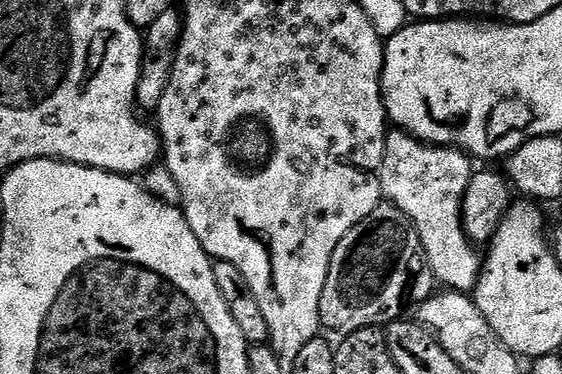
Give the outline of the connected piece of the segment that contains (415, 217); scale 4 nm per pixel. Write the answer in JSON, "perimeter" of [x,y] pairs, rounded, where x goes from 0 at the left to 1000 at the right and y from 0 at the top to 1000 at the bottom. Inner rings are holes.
{"perimeter":[[[712,348],[694,350],[687,361],[685,420],[674,463],[680,527],[710,561],[717,561],[721,580],[735,599],[737,615],[746,626],[746,647],[753,647],[753,668],[760,679],[772,751],[794,773],[829,786],[840,783],[849,767],[859,703],[858,676],[835,644],[820,604],[824,519],[838,487],[843,457],[843,430],[817,396],[754,385],[751,374],[740,374]]]}

